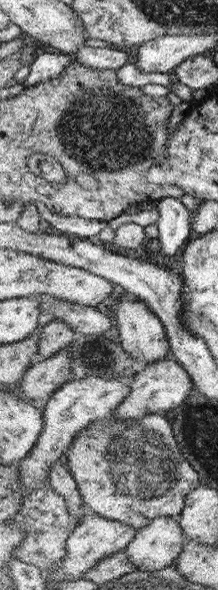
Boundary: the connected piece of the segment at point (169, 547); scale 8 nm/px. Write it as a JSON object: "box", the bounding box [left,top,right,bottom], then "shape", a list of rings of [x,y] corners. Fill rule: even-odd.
{"box":[126,517,188,571],"shape":[[[160,517],[142,529],[126,549],[142,571],[159,571],[176,564],[188,538],[180,518]]]}

